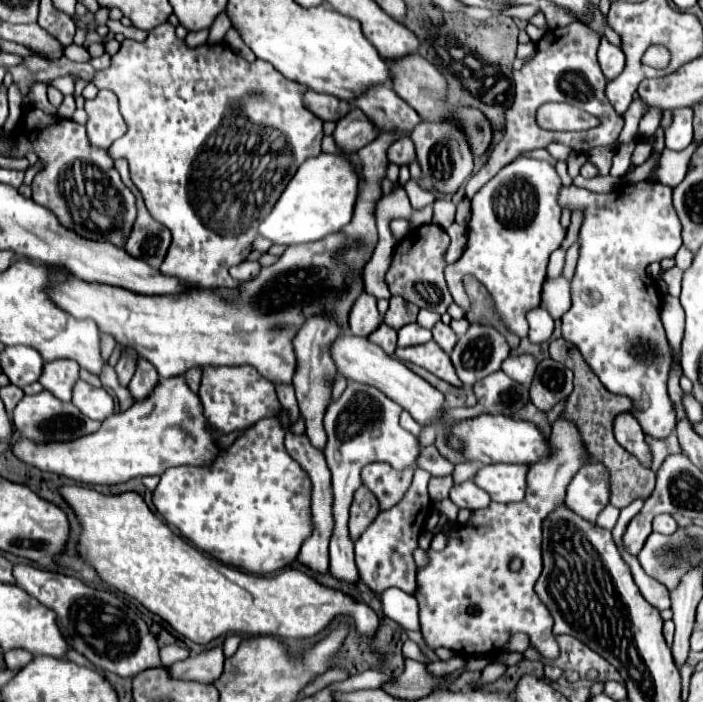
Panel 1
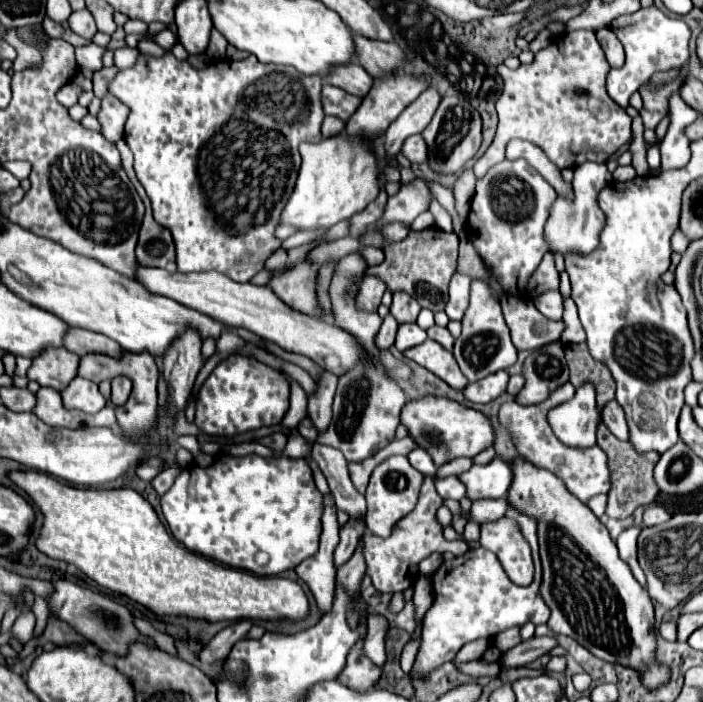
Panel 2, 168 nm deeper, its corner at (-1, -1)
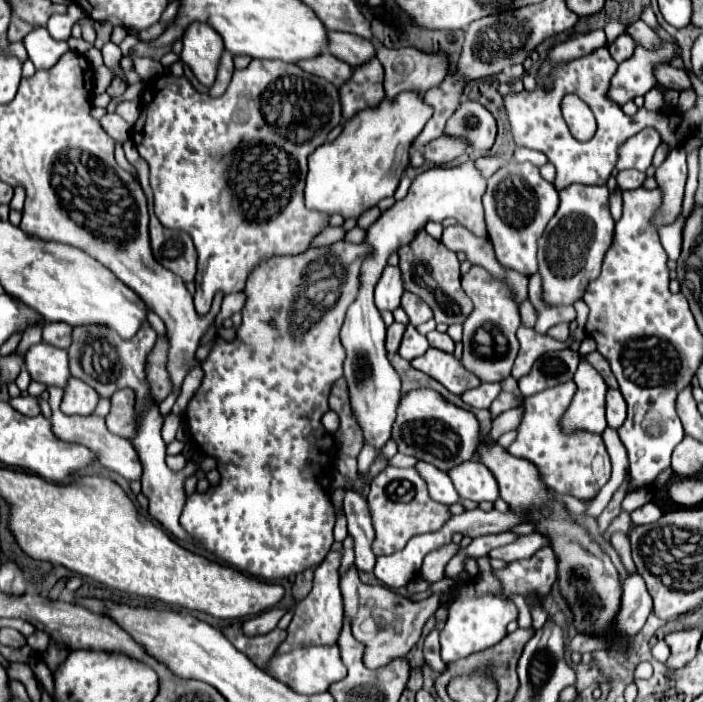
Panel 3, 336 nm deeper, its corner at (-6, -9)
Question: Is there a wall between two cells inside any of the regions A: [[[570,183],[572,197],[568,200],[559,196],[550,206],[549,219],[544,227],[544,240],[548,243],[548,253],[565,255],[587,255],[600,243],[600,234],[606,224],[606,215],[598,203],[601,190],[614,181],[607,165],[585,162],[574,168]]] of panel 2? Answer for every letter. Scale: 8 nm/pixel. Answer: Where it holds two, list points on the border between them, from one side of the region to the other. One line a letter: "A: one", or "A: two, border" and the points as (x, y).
A: one

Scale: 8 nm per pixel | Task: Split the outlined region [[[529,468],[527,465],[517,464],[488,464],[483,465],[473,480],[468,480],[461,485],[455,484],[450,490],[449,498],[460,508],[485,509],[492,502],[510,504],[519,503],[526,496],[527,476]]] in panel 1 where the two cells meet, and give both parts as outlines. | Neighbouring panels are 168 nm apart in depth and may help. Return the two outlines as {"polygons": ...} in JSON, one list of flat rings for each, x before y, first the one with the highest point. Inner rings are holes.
{"polygons":[[[483,465,473,478,474,483,489,493,492,502,519,503,526,496,527,465]],[[468,480,461,485,455,484,450,490,449,498,460,508,470,509,485,509,492,504,492,498,489,493,478,487,473,480]]]}

